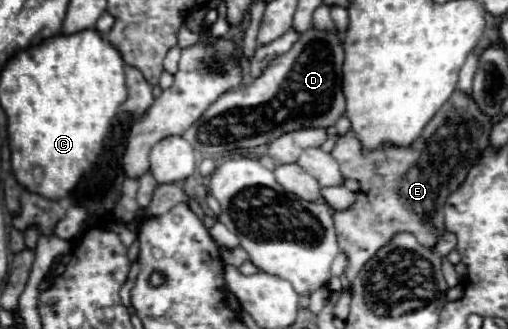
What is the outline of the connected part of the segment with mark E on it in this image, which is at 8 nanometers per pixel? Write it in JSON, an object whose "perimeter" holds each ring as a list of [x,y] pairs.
{"perimeter":[[[454,92],[410,146],[380,144],[366,152],[352,130],[338,136],[332,156],[336,156],[346,178],[356,178],[362,184],[356,204],[344,212],[334,212],[338,244],[348,256],[348,280],[354,280],[356,272],[396,232],[412,232],[426,248],[436,244],[446,232],[442,204],[464,182],[468,168],[482,156],[490,128],[490,120],[472,104],[472,98]]]}

